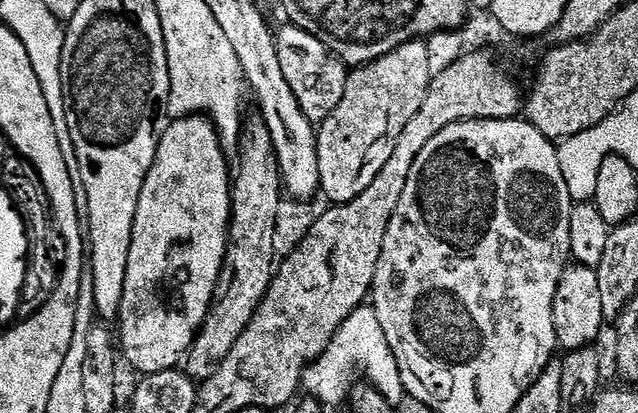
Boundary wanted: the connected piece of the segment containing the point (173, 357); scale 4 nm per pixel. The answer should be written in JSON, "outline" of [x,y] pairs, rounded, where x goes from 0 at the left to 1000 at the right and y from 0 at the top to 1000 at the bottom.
{"outline":[[[324,281],[284,283],[271,295],[270,305],[265,300],[251,322],[245,385],[226,436],[223,472],[216,482],[197,646],[194,724],[188,736],[185,770],[185,835],[193,872],[201,872],[219,908],[252,903],[284,881],[334,743],[342,709],[339,688],[345,680],[345,659],[353,659],[354,625],[359,620],[367,438],[361,424],[357,431],[353,354],[339,305]]]}

